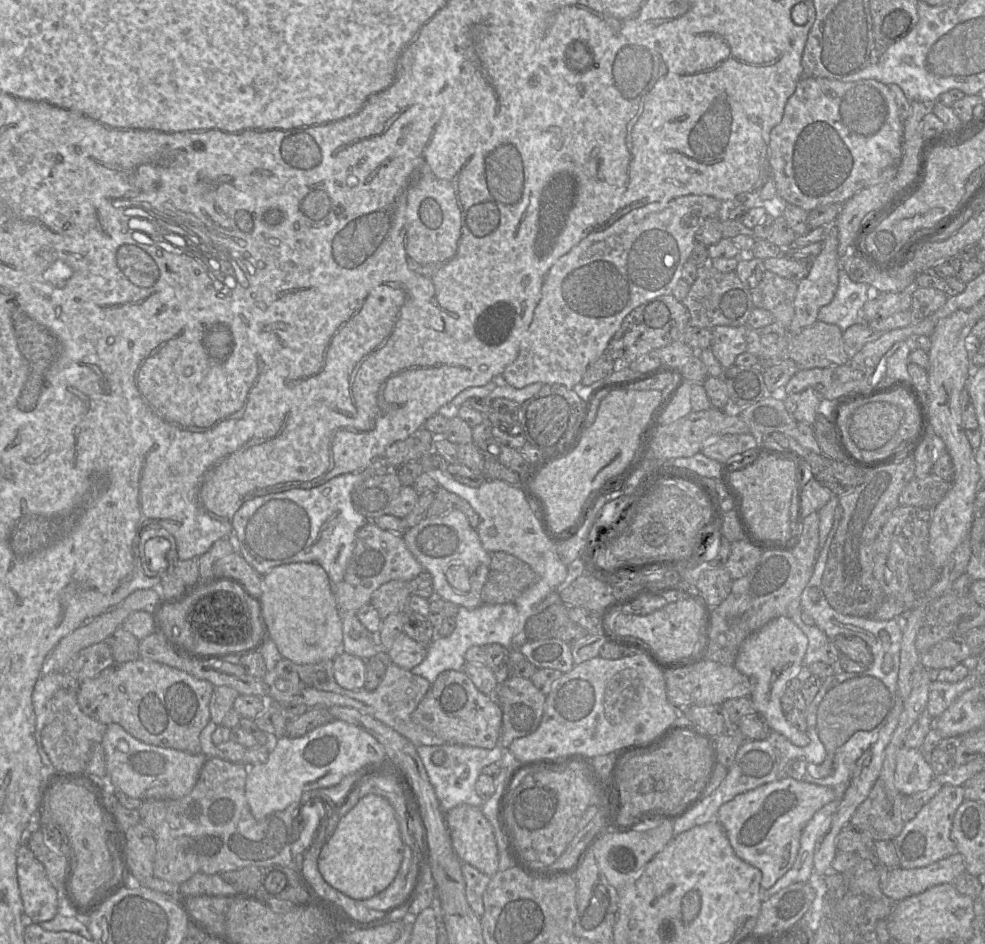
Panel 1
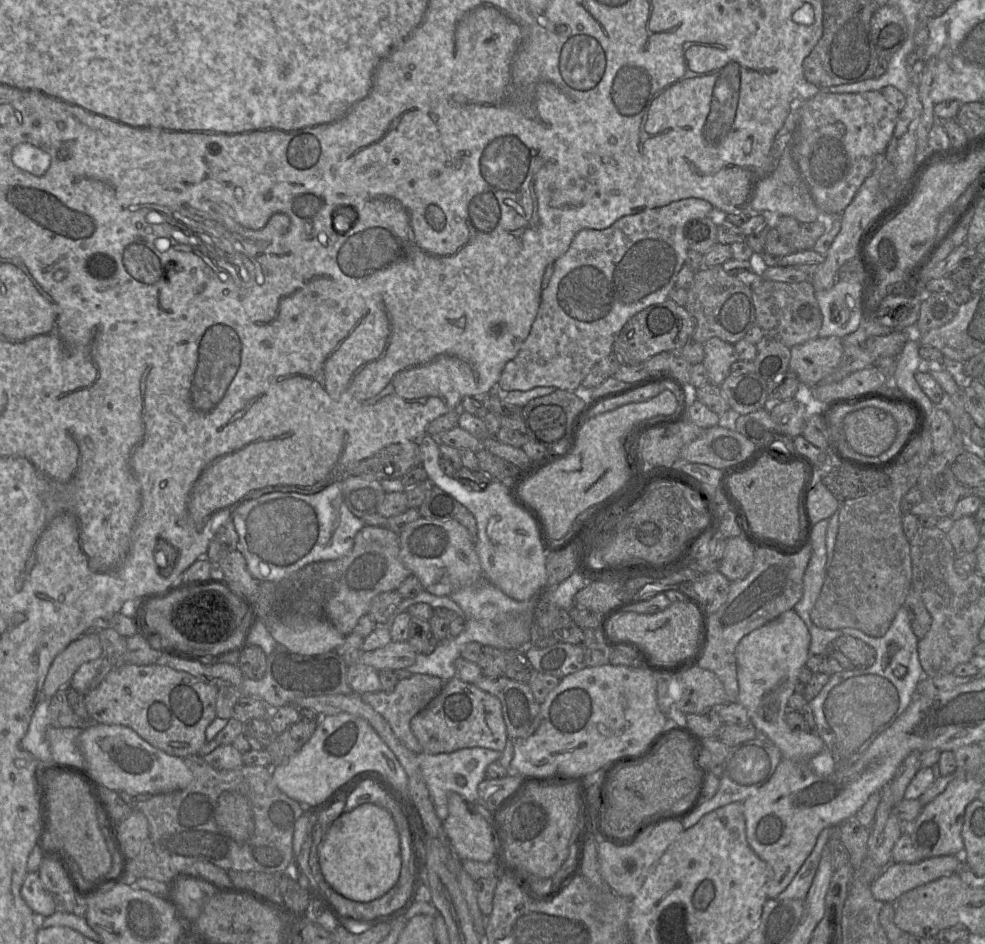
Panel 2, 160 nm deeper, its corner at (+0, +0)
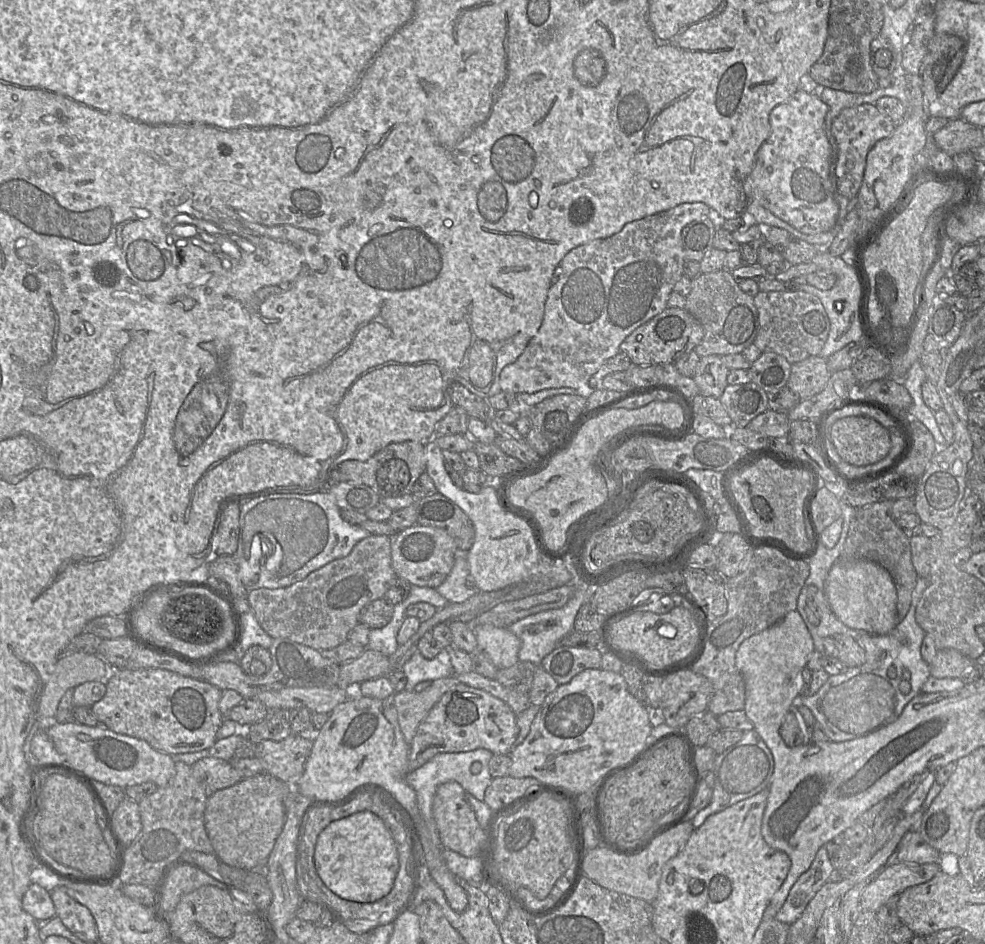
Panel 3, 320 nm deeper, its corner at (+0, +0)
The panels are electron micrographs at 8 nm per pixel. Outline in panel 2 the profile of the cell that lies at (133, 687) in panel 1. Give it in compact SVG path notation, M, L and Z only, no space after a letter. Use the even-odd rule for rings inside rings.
M154 663L113 665L100 685L84 695L89 718L95 723L123 725L168 755L198 755L207 743L206 729L216 716L217 687L193 675Z

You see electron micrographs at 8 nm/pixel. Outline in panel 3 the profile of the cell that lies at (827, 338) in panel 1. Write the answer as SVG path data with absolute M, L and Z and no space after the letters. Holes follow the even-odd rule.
M817 355L792 364L787 387L800 400L810 399L825 388L831 376L827 359Z

